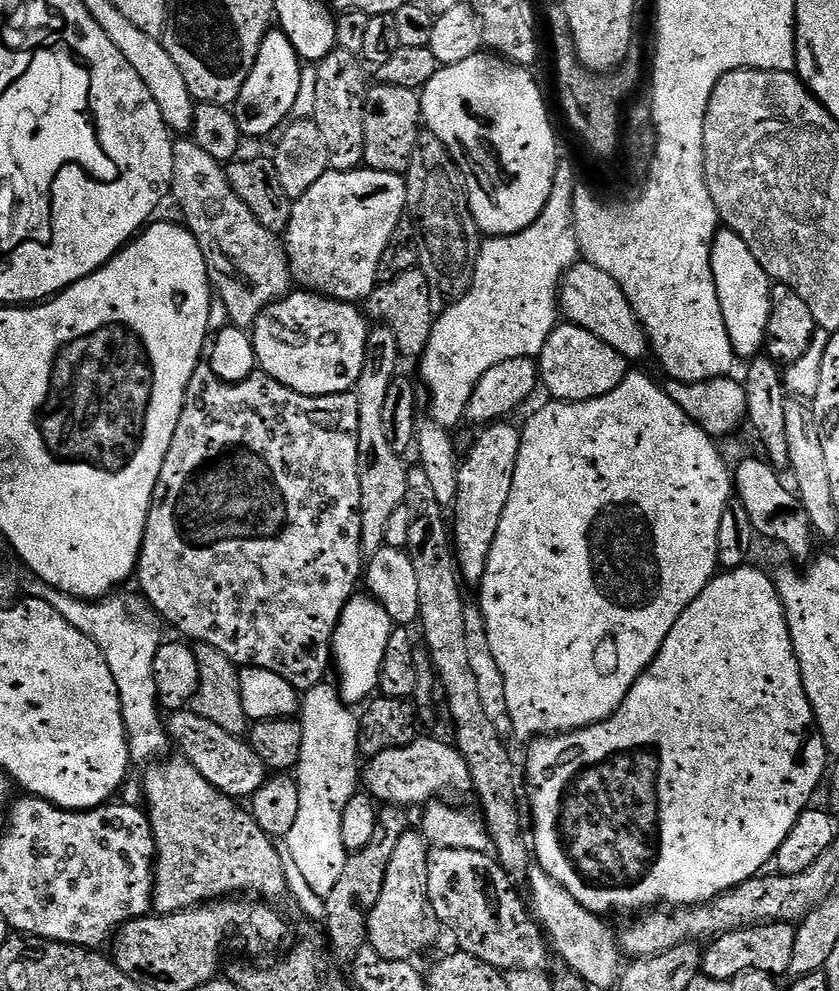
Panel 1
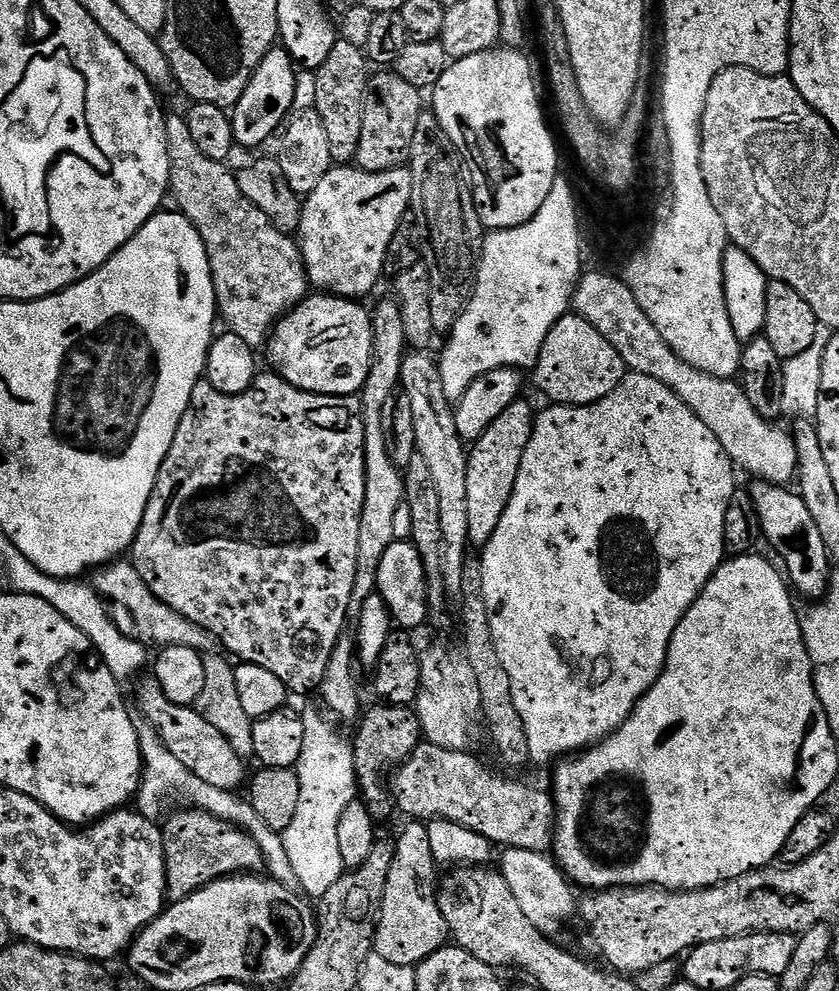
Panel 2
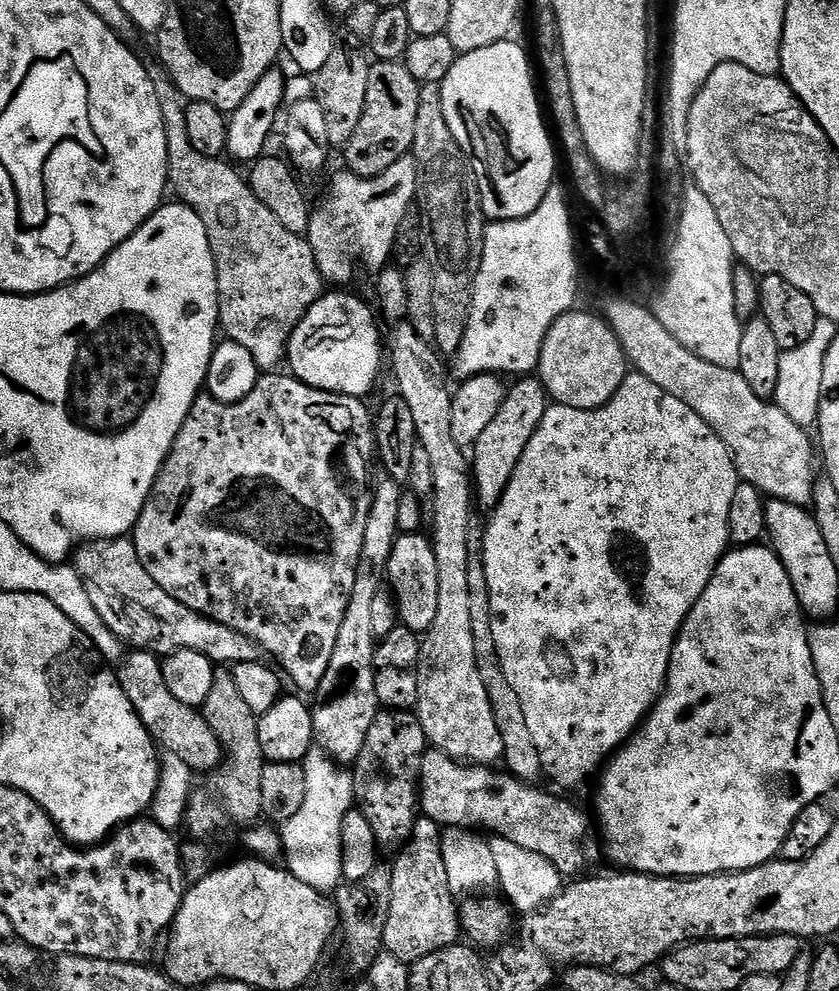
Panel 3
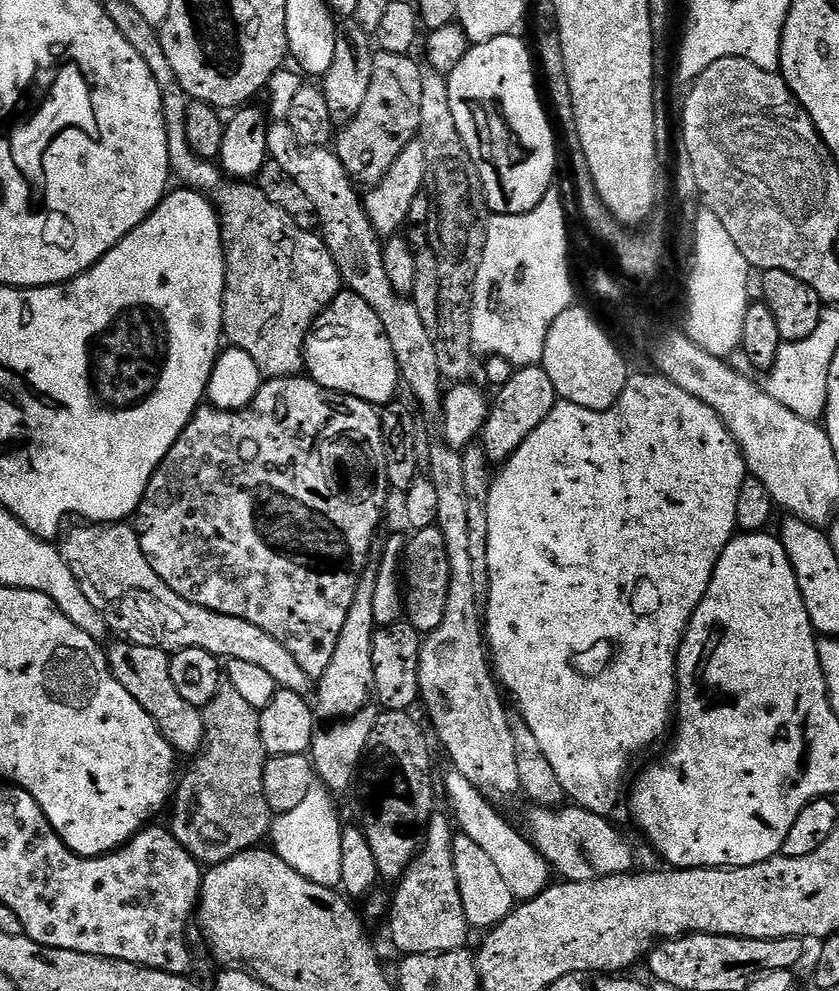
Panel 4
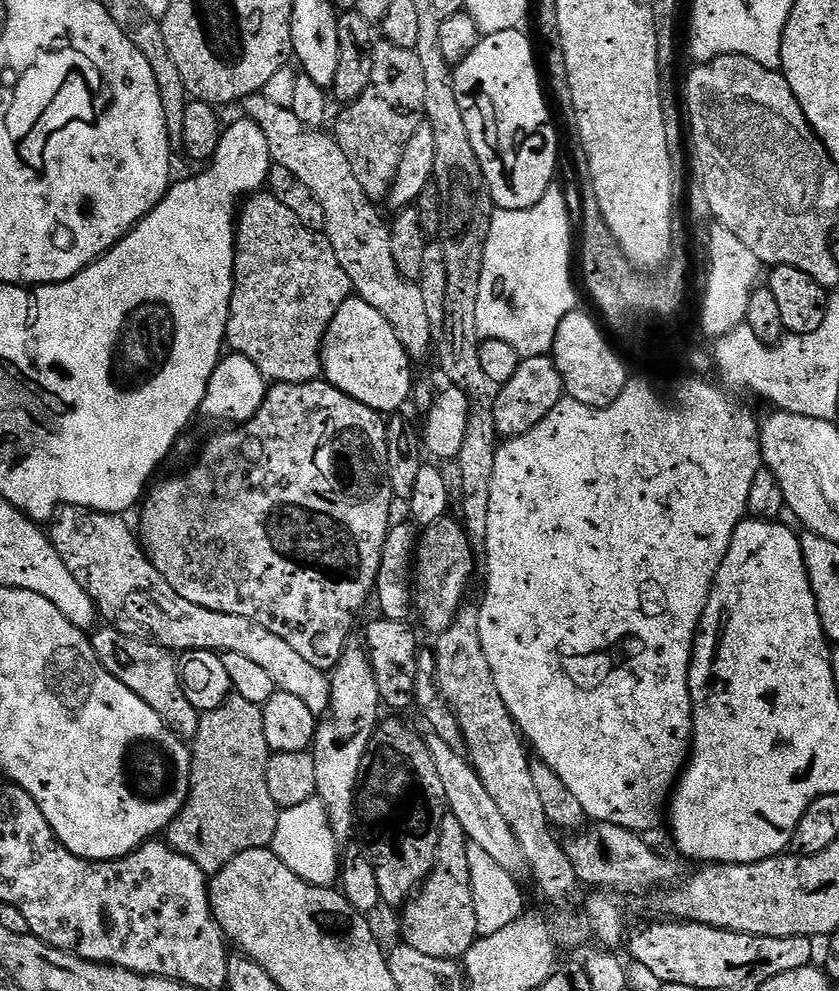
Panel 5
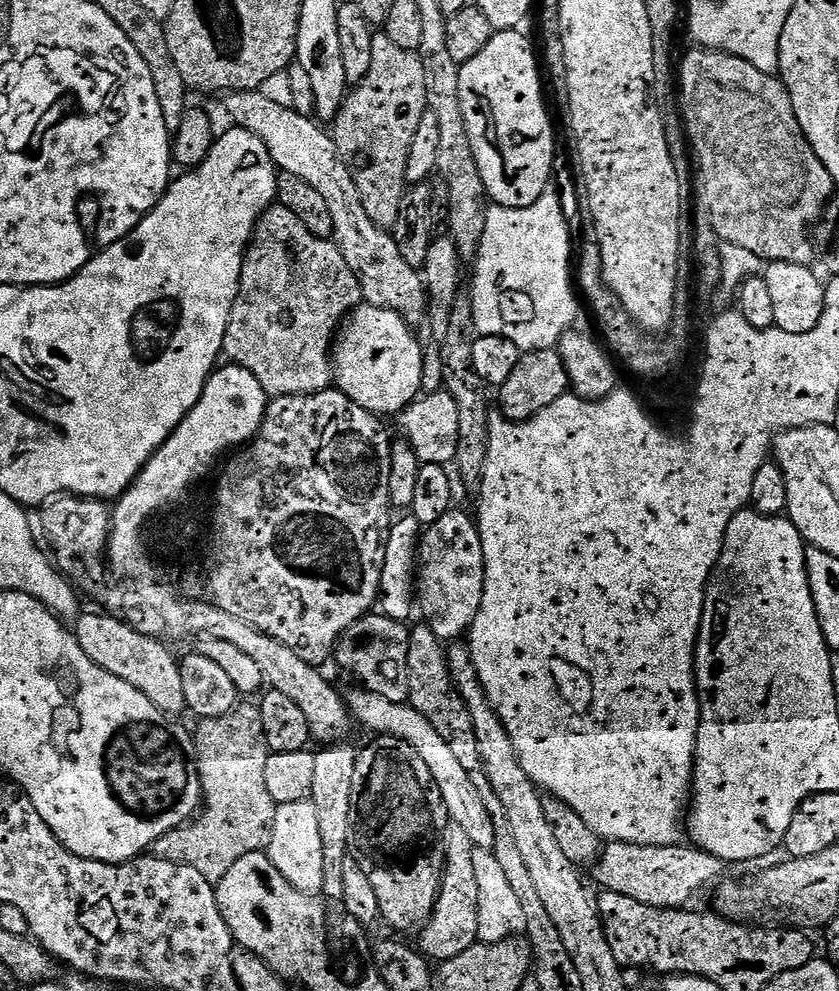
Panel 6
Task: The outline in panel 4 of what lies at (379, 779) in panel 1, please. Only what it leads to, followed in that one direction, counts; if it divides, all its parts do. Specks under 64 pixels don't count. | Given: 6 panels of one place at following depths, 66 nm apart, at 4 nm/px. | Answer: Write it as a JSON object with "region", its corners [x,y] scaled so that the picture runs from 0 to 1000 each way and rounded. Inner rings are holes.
{"region":[[[690,813],[669,815],[631,814],[627,843],[657,879],[669,889],[703,890],[723,884],[741,884],[754,879],[753,856],[723,823],[714,823]]]}

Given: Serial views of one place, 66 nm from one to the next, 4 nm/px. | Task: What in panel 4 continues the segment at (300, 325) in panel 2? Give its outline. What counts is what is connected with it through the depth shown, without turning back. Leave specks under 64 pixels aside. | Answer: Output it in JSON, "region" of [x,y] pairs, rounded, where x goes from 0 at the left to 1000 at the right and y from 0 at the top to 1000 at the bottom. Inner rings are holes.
{"region":[[[406,293],[396,302],[393,309],[378,321],[377,328],[364,341],[362,369],[366,378],[377,387],[428,404],[435,404],[437,408],[445,410],[468,407],[473,403],[472,391],[476,393],[479,387],[477,370],[470,361],[465,341],[460,341],[460,333],[451,321],[451,317],[446,317],[446,313],[441,313],[441,309],[436,309],[436,305],[430,299],[414,293]]]}

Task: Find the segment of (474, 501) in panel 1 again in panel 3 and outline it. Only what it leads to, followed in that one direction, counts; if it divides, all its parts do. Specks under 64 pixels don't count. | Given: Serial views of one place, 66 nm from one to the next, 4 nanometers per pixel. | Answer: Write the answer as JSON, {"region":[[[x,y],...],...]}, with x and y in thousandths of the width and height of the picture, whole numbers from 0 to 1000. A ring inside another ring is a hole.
{"region":[[[620,381],[615,388],[605,392],[603,402],[598,406],[598,411],[594,413],[594,418],[579,434],[574,434],[574,439],[569,442],[565,449],[565,457],[560,464],[563,482],[565,485],[565,501],[572,509],[580,515],[589,515],[596,509],[598,498],[603,498],[603,490],[608,490],[608,482],[651,414],[656,410],[656,401],[642,381]]]}

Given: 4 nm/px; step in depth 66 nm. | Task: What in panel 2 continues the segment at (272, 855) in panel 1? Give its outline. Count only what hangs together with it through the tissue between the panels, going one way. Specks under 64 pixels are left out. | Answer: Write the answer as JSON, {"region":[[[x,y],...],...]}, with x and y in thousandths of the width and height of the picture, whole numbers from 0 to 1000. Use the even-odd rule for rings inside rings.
{"region":[[[232,813],[204,820],[194,828],[193,839],[200,862],[200,899],[206,909],[222,906],[266,884],[300,882],[316,875],[310,852],[298,841]]]}

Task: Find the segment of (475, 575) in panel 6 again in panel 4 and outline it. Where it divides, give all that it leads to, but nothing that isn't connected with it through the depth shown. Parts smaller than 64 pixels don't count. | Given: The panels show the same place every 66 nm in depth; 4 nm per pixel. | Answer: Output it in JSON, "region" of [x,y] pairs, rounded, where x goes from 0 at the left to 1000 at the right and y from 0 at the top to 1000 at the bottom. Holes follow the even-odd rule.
{"region":[[[522,532],[498,534],[490,538],[479,556],[479,596],[485,629],[503,640],[522,636],[527,620],[532,620],[532,595],[536,595],[536,563],[532,559],[532,543]]]}

